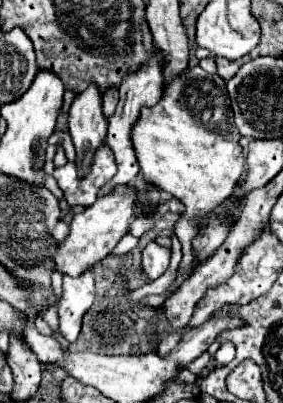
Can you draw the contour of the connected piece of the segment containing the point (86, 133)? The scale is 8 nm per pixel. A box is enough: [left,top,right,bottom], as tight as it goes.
[68,85,108,165]

